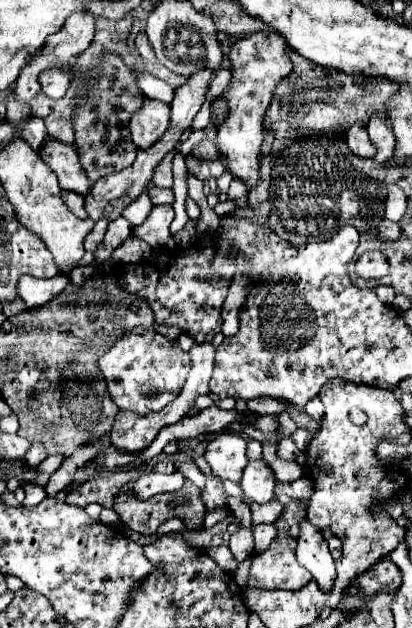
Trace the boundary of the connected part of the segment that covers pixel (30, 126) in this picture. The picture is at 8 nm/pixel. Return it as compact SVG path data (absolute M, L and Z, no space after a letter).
M30 115L30 117L22 123L22 127L16 129L16 133L18 133L32 149L36 149L36 151L40 151L40 147L44 145L44 141L46 141L46 137L48 137L46 127L44 127L44 121L42 121L40 117L34 117L34 115Z

